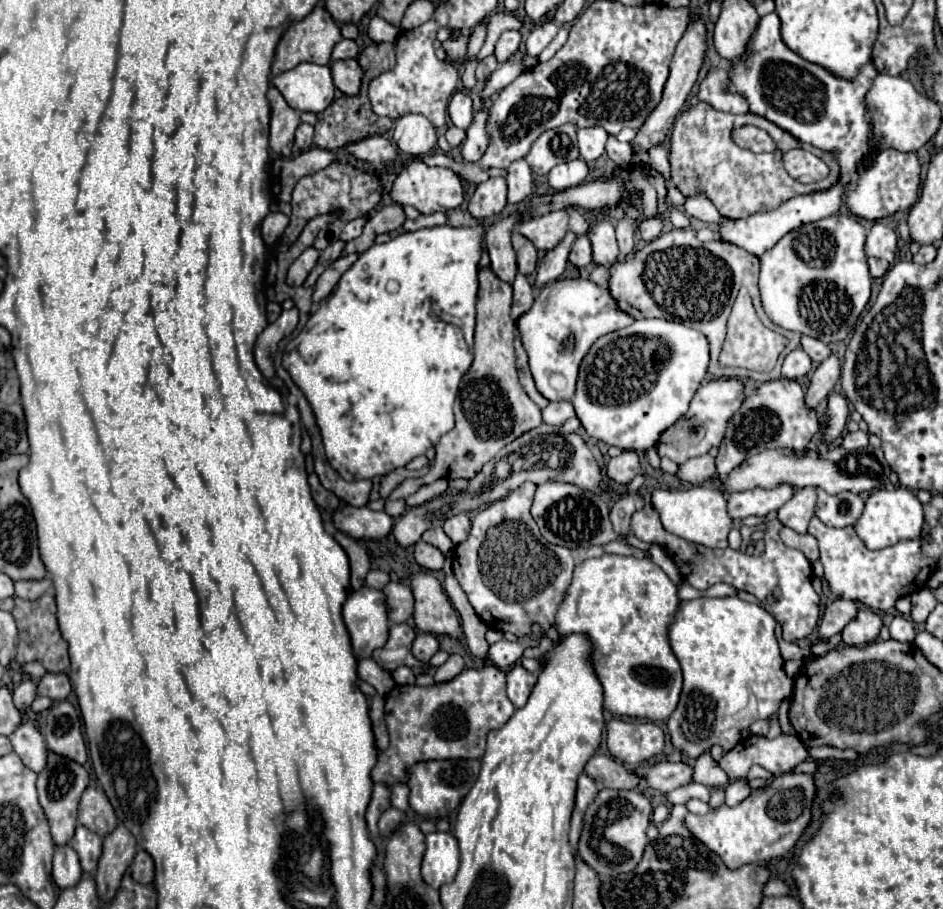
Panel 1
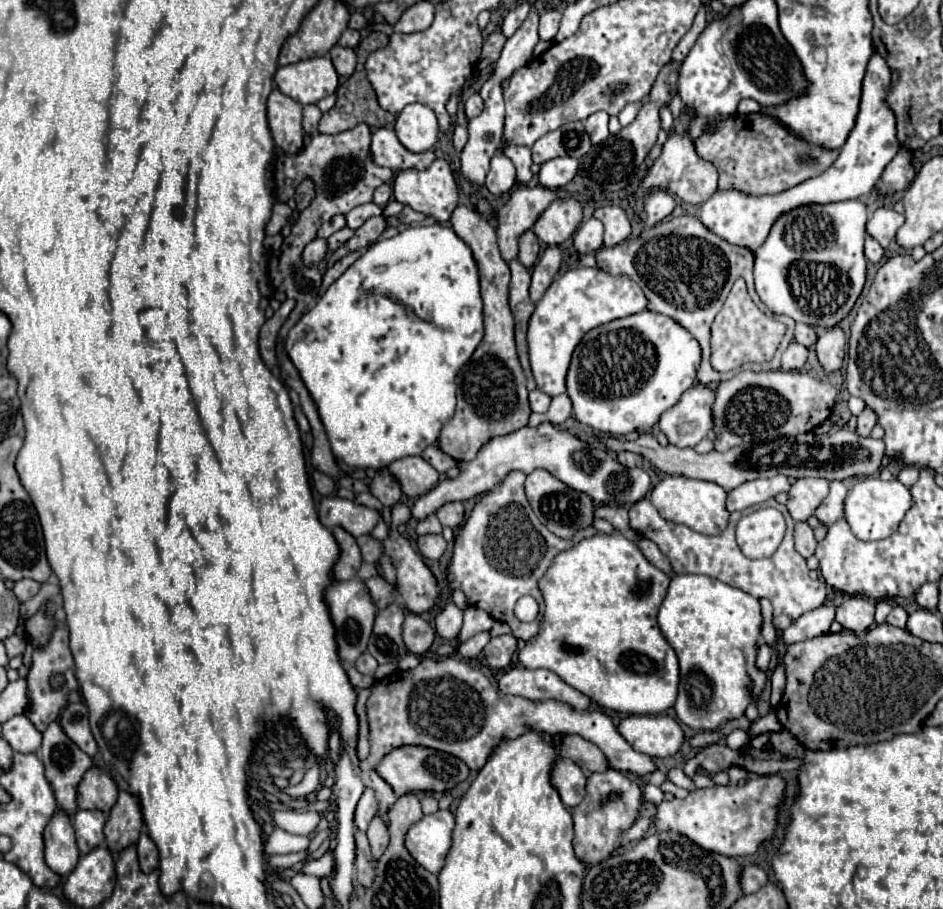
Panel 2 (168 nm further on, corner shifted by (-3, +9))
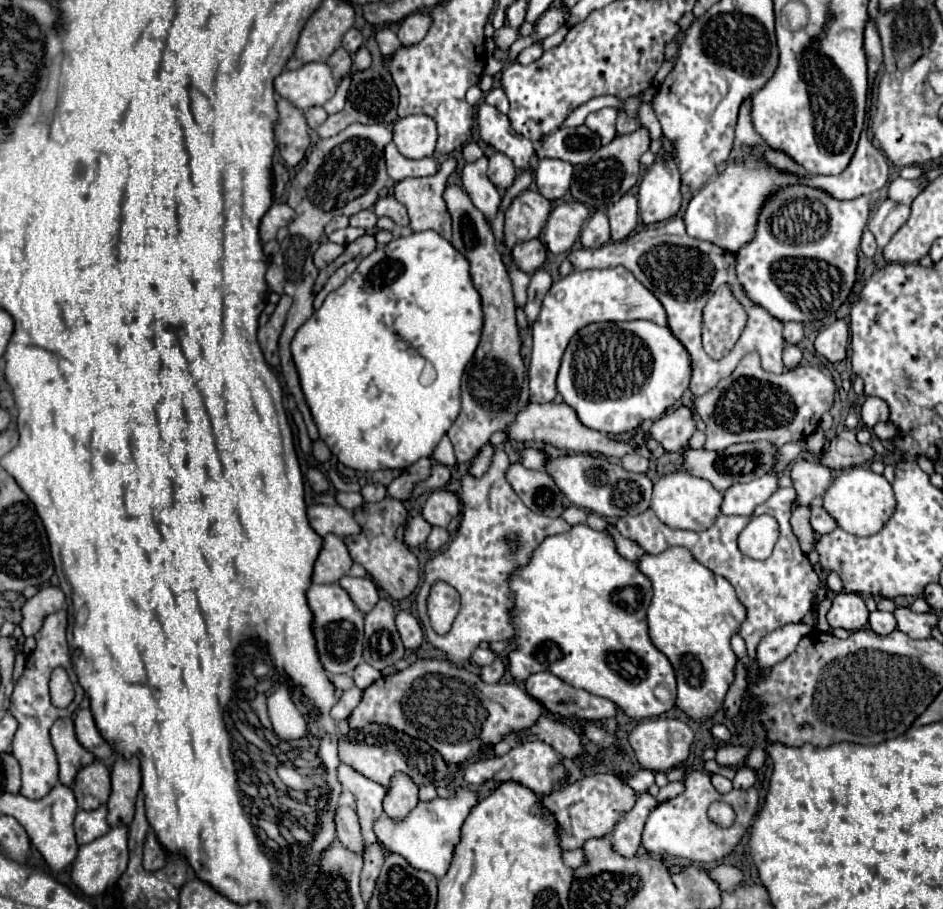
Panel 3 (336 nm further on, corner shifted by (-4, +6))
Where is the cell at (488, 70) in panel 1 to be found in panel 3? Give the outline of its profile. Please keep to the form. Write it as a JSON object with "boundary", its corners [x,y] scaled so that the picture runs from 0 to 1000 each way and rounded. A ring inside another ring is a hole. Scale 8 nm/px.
{"boundary":[[[538,26],[533,31],[529,31],[529,33],[525,33],[525,40],[523,40],[523,44],[525,44],[525,48],[527,48],[527,53],[531,57],[538,57],[548,42],[550,42],[550,33],[540,31]]]}

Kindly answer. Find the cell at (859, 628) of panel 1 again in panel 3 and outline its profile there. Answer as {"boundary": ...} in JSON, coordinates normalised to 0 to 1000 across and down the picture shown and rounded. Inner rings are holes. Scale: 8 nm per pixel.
{"boundary":[[[890,651],[883,658],[883,667],[877,675],[877,682],[883,691],[896,691],[900,695],[917,691],[919,680],[922,671],[917,667],[917,660],[911,653],[898,653],[898,651]]]}

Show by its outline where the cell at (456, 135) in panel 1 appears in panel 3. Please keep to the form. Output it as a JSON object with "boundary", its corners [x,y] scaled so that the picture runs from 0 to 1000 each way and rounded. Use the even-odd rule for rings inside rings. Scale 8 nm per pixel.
{"boundary":[[[495,156],[493,161],[491,161],[491,174],[493,174],[493,178],[504,178],[506,174],[510,174],[512,172],[512,165],[508,163],[508,158],[506,156]]]}

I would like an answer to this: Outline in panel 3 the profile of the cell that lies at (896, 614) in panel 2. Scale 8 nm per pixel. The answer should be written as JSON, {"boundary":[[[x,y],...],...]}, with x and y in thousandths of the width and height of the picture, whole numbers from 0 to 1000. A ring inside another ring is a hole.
{"boundary":[[[928,671],[922,675],[922,689],[930,697],[945,697],[951,691],[951,684],[949,684],[949,678],[945,673]]]}

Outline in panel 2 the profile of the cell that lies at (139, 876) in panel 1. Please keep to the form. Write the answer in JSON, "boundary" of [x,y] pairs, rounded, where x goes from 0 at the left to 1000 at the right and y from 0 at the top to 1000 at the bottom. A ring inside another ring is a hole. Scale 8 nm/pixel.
{"boundary":[[[151,914],[144,932],[146,932],[146,945],[148,945],[151,958],[159,960],[159,958],[168,956],[168,932],[165,932],[165,927],[159,923],[159,919],[155,914]]]}

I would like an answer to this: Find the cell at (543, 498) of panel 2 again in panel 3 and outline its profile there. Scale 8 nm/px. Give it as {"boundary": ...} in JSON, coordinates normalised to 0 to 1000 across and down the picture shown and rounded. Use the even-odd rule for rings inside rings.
{"boundary":[[[546,508],[540,513],[538,528],[561,561],[582,570],[595,570],[601,552],[582,521],[561,517],[552,508]]]}

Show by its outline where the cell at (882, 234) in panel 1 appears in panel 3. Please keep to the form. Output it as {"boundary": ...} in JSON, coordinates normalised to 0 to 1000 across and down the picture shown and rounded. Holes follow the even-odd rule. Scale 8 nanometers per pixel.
{"boundary":[[[941,218],[926,233],[926,238],[919,244],[919,251],[926,255],[932,273],[938,273],[941,266],[947,262],[947,257],[962,244],[962,240],[964,240],[964,227],[951,224]]]}

